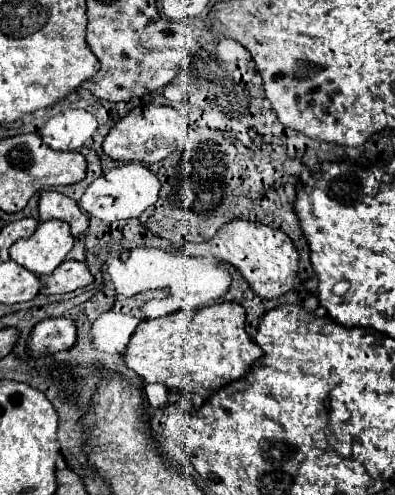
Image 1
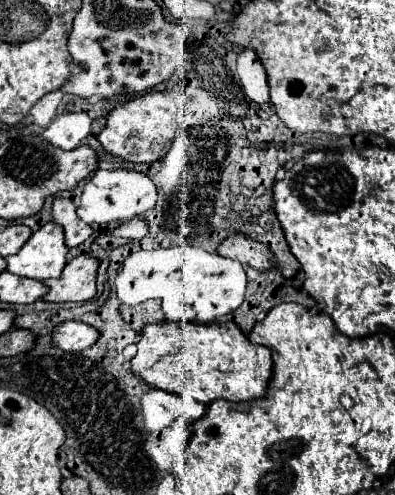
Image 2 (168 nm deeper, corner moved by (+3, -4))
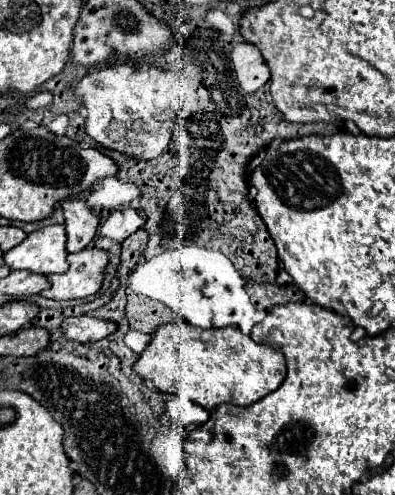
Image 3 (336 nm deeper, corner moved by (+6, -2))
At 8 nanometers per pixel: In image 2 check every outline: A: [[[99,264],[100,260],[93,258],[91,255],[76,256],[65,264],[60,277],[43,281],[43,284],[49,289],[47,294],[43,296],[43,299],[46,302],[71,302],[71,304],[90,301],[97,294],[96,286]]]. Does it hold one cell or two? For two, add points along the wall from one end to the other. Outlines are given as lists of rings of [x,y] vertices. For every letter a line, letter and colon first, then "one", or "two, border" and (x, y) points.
A: one

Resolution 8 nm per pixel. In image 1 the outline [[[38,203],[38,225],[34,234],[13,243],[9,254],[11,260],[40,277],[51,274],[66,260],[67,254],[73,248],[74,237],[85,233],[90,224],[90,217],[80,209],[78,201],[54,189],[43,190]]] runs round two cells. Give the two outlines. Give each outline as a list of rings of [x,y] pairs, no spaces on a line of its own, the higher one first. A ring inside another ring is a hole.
[[[43,190],[38,203],[38,223],[51,219],[64,220],[70,226],[73,237],[85,233],[90,224],[90,217],[80,209],[78,201],[59,191]]]
[[[59,219],[47,220],[47,222],[38,223],[32,236],[21,238],[18,242],[13,243],[13,246],[9,249],[10,259],[30,270],[37,277],[49,275],[66,260],[67,254],[73,248],[73,239],[67,222]]]

